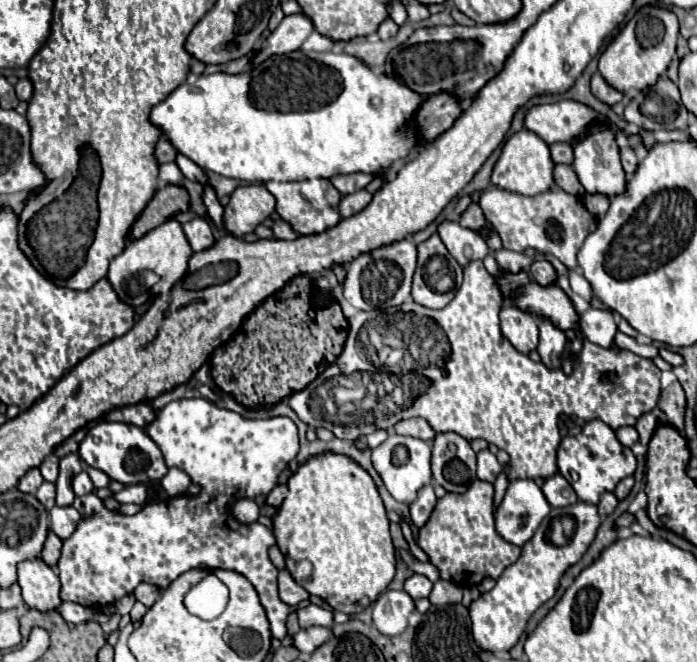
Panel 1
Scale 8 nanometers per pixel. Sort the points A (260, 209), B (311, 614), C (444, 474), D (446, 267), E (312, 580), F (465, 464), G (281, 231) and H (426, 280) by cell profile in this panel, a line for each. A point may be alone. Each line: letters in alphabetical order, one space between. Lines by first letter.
A
B
C F
D H
E
G

